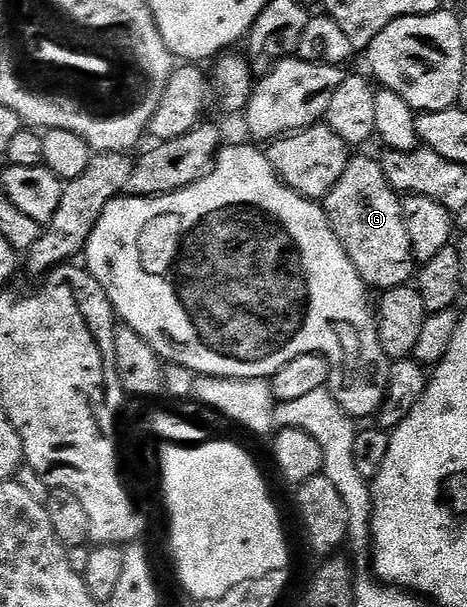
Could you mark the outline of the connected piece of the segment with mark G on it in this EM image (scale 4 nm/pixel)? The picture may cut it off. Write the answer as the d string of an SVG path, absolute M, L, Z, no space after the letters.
M352 155L349 166L345 166L345 174L341 174L337 186L333 186L321 207L327 213L327 221L331 223L345 254L368 289L402 288L412 283L417 261L405 226L403 201L400 193L395 192L385 178L378 159Z

